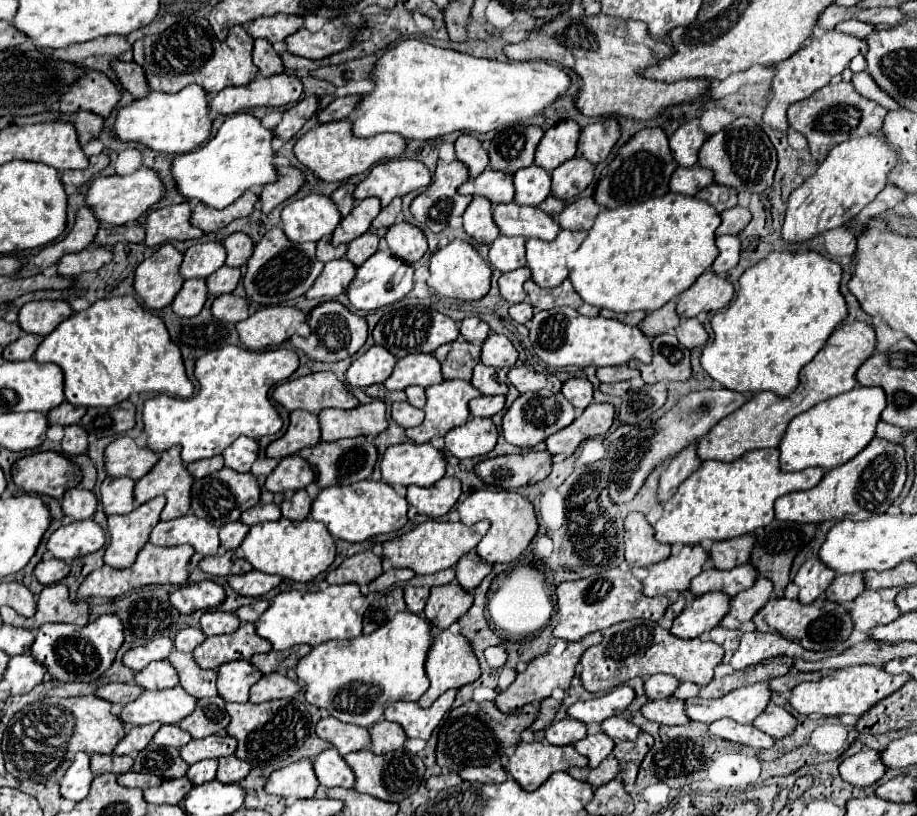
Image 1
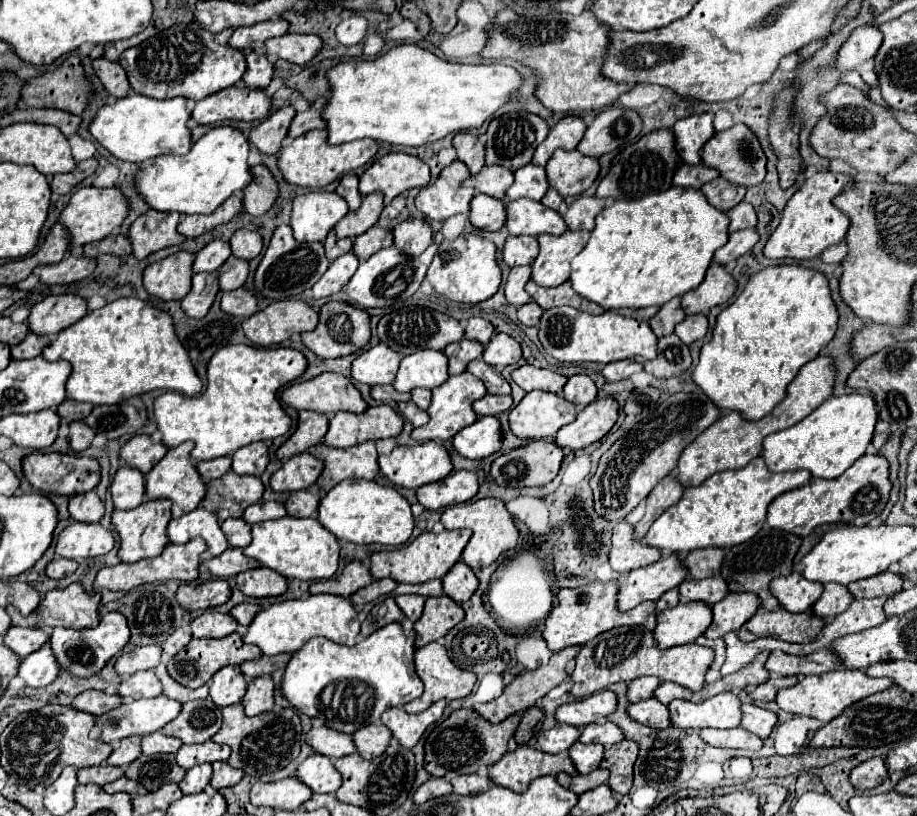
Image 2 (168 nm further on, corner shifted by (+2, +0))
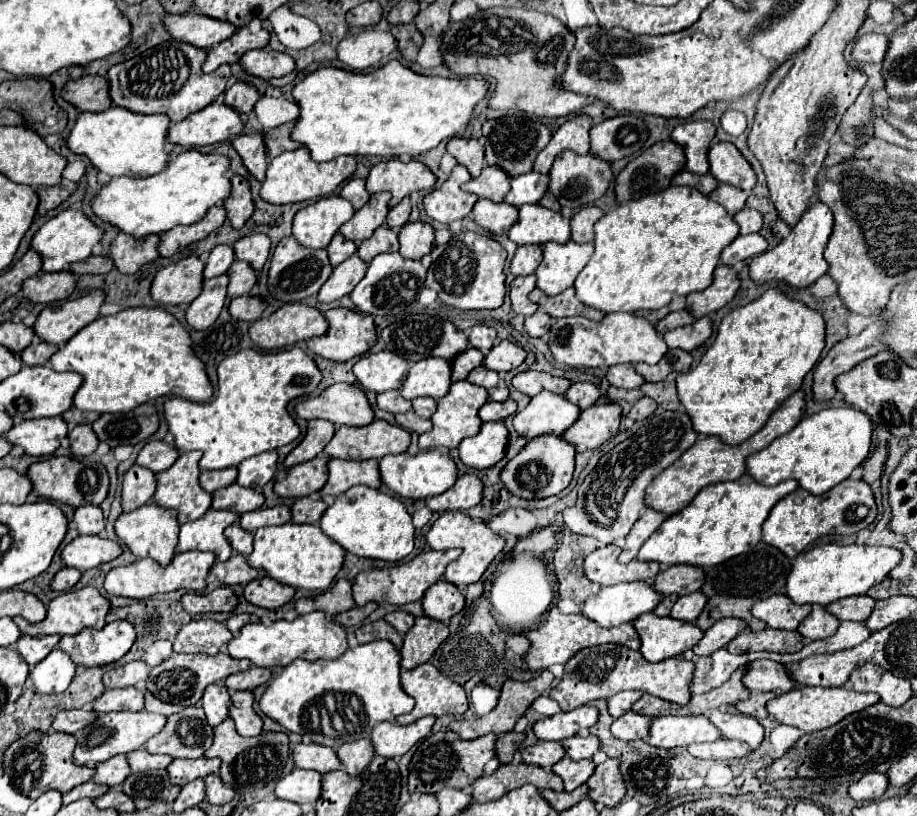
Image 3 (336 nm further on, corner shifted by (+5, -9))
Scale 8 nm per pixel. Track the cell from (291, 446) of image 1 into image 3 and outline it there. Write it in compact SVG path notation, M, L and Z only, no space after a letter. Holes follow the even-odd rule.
M310 420L304 440L286 456L284 466L290 468L316 458L324 450L324 446L330 442L334 430L336 430L334 424L328 420Z

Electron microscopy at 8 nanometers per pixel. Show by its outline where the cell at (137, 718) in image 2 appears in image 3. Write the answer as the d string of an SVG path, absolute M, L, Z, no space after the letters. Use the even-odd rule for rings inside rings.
M146 710L100 714L90 726L86 726L74 734L78 740L78 746L74 750L74 760L76 760L76 764L98 764L116 754L128 754L132 750L138 750L140 746L144 746L144 742L148 742L148 738L156 736L164 728L166 720L168 720L166 716L146 712Z

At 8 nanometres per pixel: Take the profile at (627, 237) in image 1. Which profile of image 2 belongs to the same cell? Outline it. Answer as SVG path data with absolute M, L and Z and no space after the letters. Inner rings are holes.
M669 187L667 191L651 193L639 199L617 199L611 207L605 207L597 215L597 225L591 231L587 247L571 263L571 283L581 297L605 309L665 305L673 297L685 295L705 279L713 253L727 241L727 213L715 209L699 189Z

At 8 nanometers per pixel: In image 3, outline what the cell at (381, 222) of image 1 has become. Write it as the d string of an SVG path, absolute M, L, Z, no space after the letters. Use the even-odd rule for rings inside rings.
M404 198L398 206L394 206L388 212L386 226L392 228L392 230L398 230L398 228L402 228L408 222L408 216L410 216L410 202L408 202L408 198Z

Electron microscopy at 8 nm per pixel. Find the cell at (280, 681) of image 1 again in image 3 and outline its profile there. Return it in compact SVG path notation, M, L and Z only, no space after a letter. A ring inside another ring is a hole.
M248 690L232 694L230 718L236 722L236 730L242 736L256 736L262 732L262 718L254 712L254 694Z

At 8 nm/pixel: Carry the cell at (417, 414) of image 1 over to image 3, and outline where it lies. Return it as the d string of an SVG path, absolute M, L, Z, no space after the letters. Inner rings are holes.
M412 410L410 412L404 412L404 414L396 414L396 422L404 430L416 432L416 434L424 434L424 432L428 432L432 428L432 422L430 420L424 420L424 418L416 416Z

